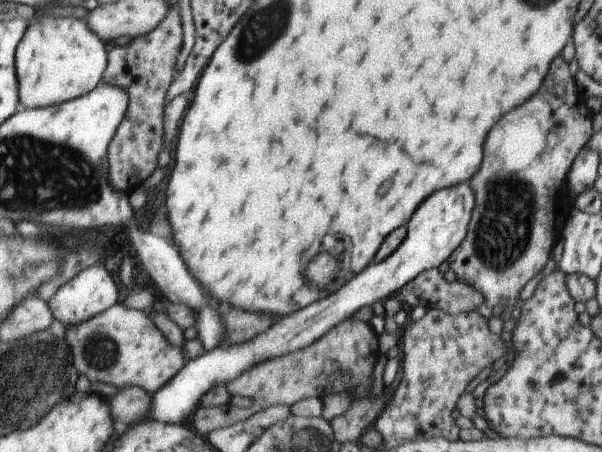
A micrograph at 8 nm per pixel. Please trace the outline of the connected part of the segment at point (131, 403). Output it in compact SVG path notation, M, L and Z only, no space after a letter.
M139 387L120 388L113 398L106 397L116 427L141 422L149 414L153 396Z

